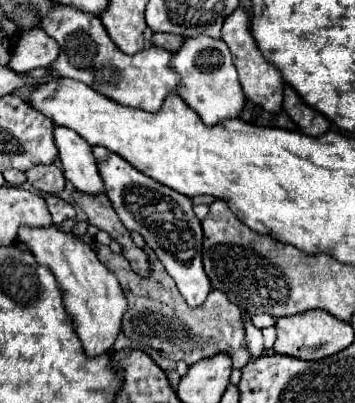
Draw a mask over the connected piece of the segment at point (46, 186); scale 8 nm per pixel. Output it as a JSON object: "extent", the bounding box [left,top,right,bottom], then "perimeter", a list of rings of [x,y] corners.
{"extent":[27,165,65,193],"perimeter":[[[37,165],[27,171],[27,183],[43,193],[61,193],[65,189],[65,175],[55,165]]]}

